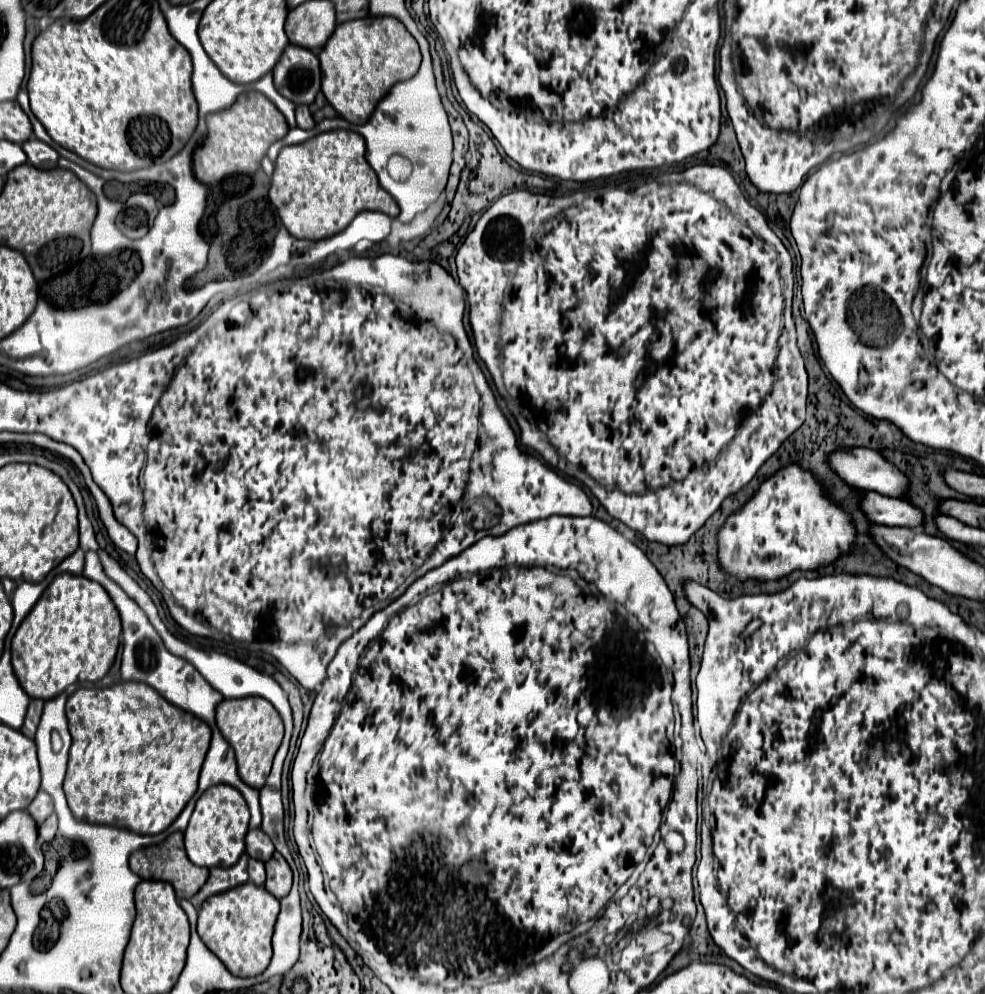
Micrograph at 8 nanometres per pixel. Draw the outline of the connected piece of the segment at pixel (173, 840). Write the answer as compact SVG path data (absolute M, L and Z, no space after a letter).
M171 833L161 845L145 847L139 849L131 855L131 871L137 873L141 879L153 879L153 881L167 881L173 885L177 899L191 899L207 881L209 869L205 867L195 867L189 859L187 853L183 851L183 833Z

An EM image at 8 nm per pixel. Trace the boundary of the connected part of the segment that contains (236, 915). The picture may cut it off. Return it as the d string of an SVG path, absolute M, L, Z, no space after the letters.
M249 881L207 899L199 911L197 933L233 975L255 977L263 973L271 961L271 935L277 915L279 901L265 887Z

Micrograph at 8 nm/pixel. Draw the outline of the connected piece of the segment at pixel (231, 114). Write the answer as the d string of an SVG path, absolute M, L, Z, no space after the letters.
M249 91L241 93L229 109L211 113L207 117L207 129L209 133L205 143L193 153L195 177L205 185L217 183L227 175L255 173L261 167L261 159L267 155L267 149L287 135L289 125L283 113L263 93Z

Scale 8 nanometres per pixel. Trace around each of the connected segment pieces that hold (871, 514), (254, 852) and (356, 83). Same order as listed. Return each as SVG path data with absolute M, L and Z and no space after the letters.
M871 491L863 493L861 509L865 515L877 523L887 527L921 527L925 525L925 515L919 507L915 507L909 501L891 499L885 495L875 495Z
M251 829L251 831L247 833L245 843L247 843L247 853L249 853L249 857L259 859L259 861L263 861L263 863L265 863L267 859L271 859L271 855L273 855L273 851L275 851L271 839L269 839L261 829Z
M367 17L341 23L327 41L327 47L319 53L319 61L323 71L321 91L327 101L349 123L363 125L395 83L407 81L419 71L421 51L399 19Z

